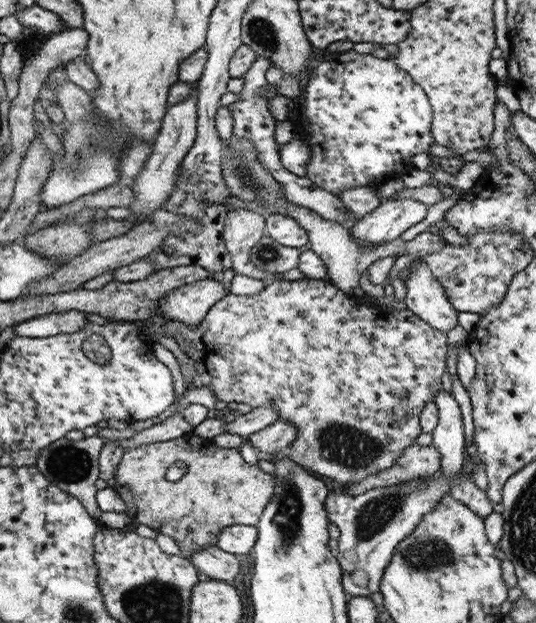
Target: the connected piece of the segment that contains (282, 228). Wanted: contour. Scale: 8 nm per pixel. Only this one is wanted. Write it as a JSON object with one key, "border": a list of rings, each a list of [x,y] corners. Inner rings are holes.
{"border":[[[273,213],[267,215],[265,231],[265,235],[285,247],[308,247],[307,231],[291,217]]]}

